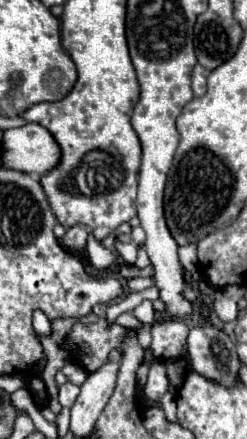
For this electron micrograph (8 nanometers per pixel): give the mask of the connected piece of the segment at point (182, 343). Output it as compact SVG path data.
M168 320L152 326L152 352L158 360L186 354L188 326L182 320Z

